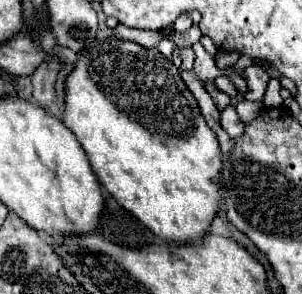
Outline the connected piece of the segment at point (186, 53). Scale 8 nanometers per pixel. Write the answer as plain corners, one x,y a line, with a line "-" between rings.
175,46
175,52
173,52
173,64
179,68
179,70
191,70
193,68
193,48
189,46

